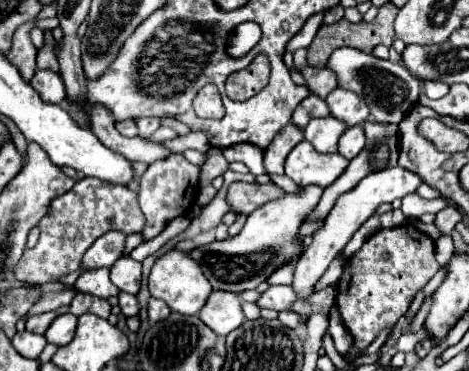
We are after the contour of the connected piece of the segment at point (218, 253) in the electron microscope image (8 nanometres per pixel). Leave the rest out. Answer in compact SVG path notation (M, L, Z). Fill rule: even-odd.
M304 187L302 195L288 193L282 199L268 201L266 205L258 207L254 213L248 215L248 221L238 235L196 247L188 251L188 255L200 265L214 289L234 293L256 289L284 261L288 261L296 253L302 253L302 245L298 243L298 229L308 211L318 205L322 191L322 187Z

